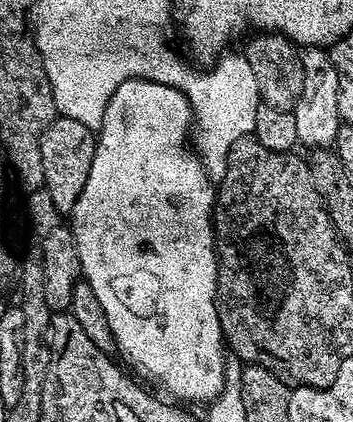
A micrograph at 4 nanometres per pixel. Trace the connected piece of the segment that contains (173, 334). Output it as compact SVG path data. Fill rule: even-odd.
M140 78L127 80L125 84L121 84L121 88L117 88L117 92L113 92L113 96L105 108L105 116L99 125L95 139L95 155L93 156L93 164L89 168L89 180L85 180L85 188L81 188L81 196L77 196L77 204L71 209L69 229L75 238L82 277L93 288L93 293L97 296L102 311L105 312L108 328L114 338L114 345L118 352L120 350L123 353L124 359L122 358L122 361L124 363L127 361L132 366L130 369L136 375L144 374L145 377L159 382L160 388L168 390L172 394L172 396L170 395L172 399L180 398L180 400L175 399L180 403L203 402L202 404L209 404L223 385L223 364L225 361L225 343L223 329L219 323L219 303L217 301L219 297L219 257L215 254L215 228L213 225L217 190L189 145L189 135L192 130L191 105L180 90Z

